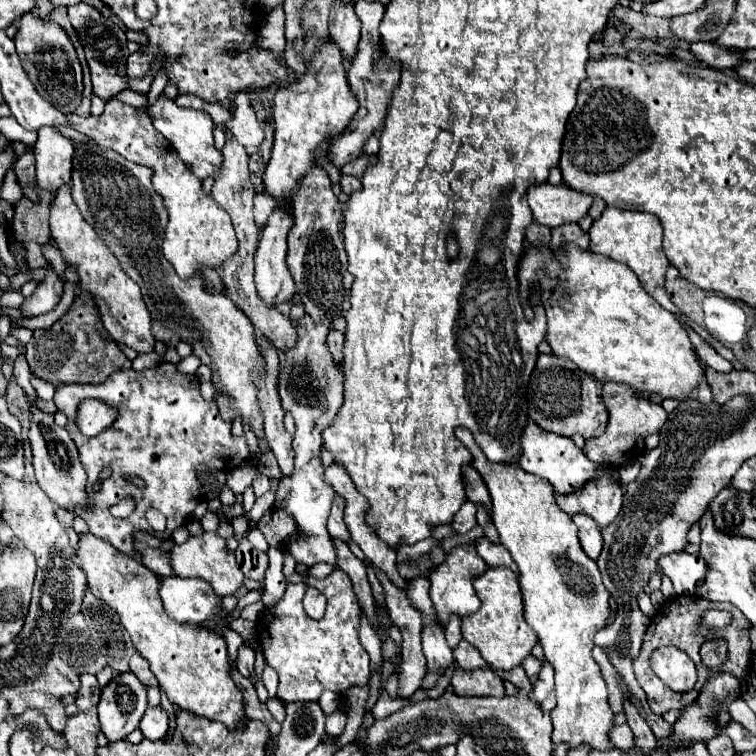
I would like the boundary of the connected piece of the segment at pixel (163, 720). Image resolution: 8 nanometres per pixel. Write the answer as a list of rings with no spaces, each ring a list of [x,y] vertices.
[[[149,707],[139,723],[139,729],[147,739],[161,739],[169,729],[169,713],[163,707]]]

